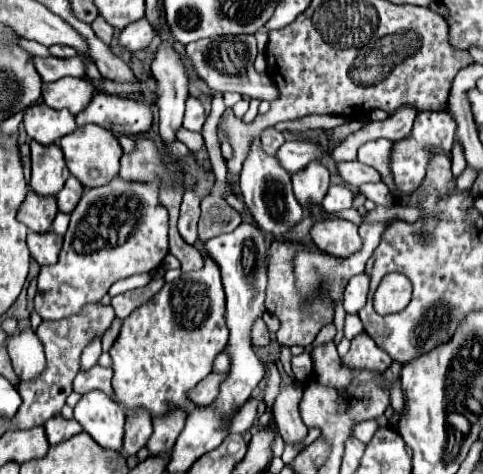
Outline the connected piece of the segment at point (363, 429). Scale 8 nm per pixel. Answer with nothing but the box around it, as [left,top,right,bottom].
[353,419,379,443]

